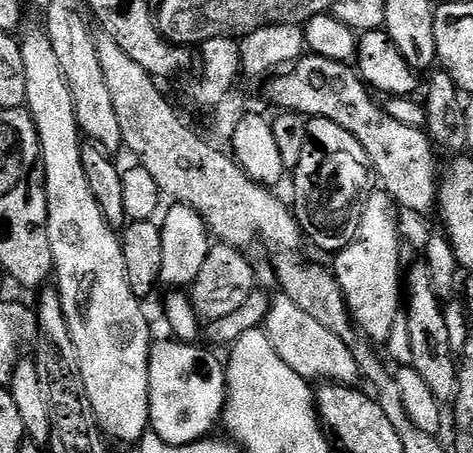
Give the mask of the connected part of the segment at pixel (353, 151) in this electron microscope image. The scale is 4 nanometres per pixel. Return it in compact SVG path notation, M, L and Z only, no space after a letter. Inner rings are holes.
M313 118L309 120L309 145L303 150L303 158L299 166L292 173L293 176L293 200L291 207L294 216L297 217L297 224L302 233L317 248L322 248L328 254L342 252L347 245L355 238L355 230L359 226L359 218L363 214L365 197L369 195L375 184L373 165L369 163L367 150L359 146L357 139L343 126L335 126L327 118Z

